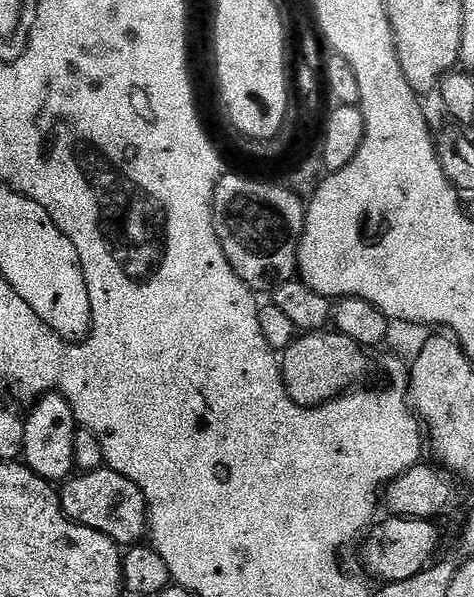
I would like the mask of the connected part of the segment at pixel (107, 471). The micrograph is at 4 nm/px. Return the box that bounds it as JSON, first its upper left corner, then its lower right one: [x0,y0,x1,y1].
[59,467,147,547]

